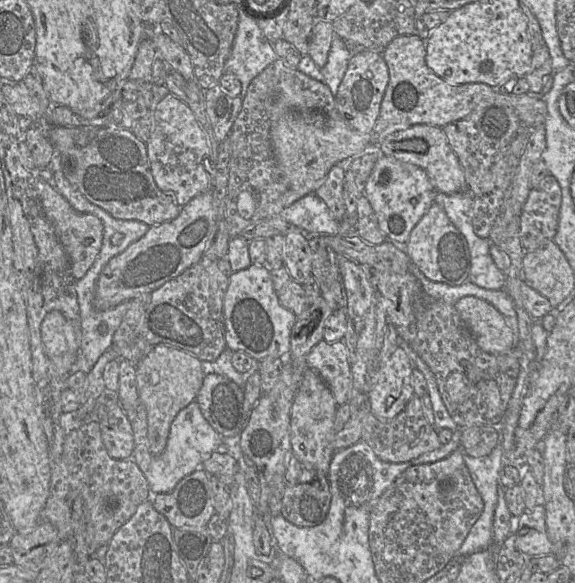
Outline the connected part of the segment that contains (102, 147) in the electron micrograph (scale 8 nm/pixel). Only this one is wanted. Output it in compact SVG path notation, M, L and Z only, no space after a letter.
M101 127L85 147L56 151L68 182L91 203L121 220L137 220L156 226L174 220L181 211L173 197L161 191L152 175L146 143L131 129Z

